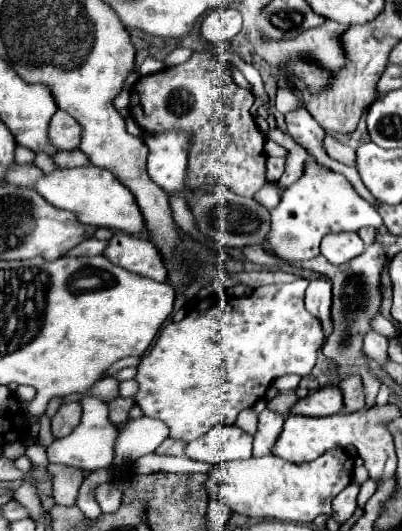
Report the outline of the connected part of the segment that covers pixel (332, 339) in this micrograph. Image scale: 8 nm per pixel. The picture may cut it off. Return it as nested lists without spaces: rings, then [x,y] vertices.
[[[375,242],[375,244],[367,246],[363,254],[359,254],[357,258],[353,258],[341,266],[329,264],[323,256],[317,256],[309,262],[295,264],[295,266],[299,266],[299,268],[303,266],[313,272],[325,274],[333,282],[333,304],[331,304],[333,332],[329,334],[329,338],[323,346],[323,354],[335,366],[339,380],[343,380],[351,374],[359,374],[367,382],[369,378],[373,378],[373,370],[371,370],[367,354],[363,352],[363,336],[367,332],[371,332],[371,320],[381,312],[381,290],[379,288],[381,288],[381,272],[385,266],[383,244]]]

